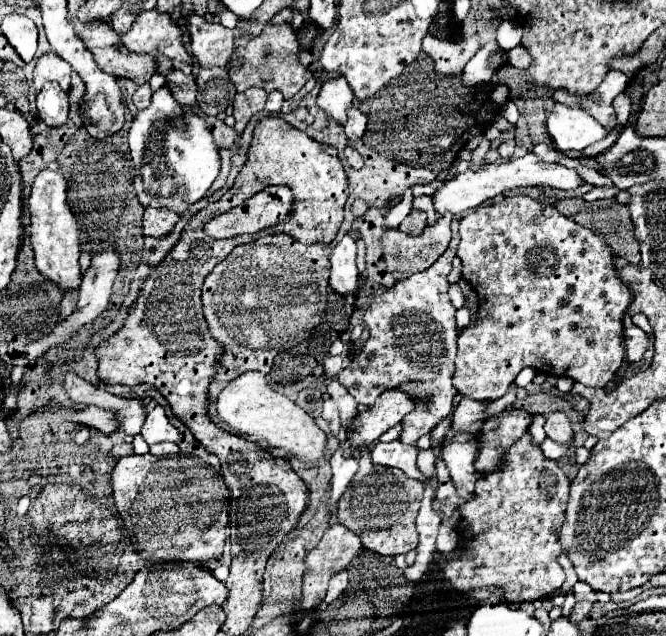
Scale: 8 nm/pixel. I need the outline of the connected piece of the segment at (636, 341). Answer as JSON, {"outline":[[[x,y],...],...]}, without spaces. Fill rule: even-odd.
{"outline":[[[625,316],[623,318],[623,340],[625,340],[627,358],[631,362],[641,360],[643,358],[643,352],[647,348],[647,334],[639,326],[635,326],[631,322],[631,316]]]}

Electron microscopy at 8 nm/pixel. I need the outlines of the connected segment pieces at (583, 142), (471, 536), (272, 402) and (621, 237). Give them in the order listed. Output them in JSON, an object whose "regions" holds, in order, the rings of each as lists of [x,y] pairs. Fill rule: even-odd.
{"regions":[[[[555,104],[553,112],[547,118],[547,130],[553,138],[555,148],[561,152],[581,152],[607,134],[607,130],[591,114],[565,104]]],[[[531,434],[519,438],[519,442],[515,442],[515,446],[511,446],[511,450],[507,452],[507,462],[503,462],[503,466],[499,466],[499,470],[491,474],[481,474],[471,500],[459,506],[459,542],[451,552],[453,558],[445,560],[445,578],[455,586],[455,590],[475,600],[489,598],[495,588],[503,590],[507,602],[537,600],[561,588],[561,584],[565,582],[565,572],[559,566],[557,558],[563,552],[559,544],[559,532],[565,522],[567,496],[569,478],[561,470],[559,462],[545,458],[541,446],[533,442]]],[[[243,372],[233,378],[215,400],[217,416],[221,422],[231,426],[239,436],[251,440],[255,444],[265,442],[271,448],[279,448],[295,458],[299,458],[307,466],[315,466],[325,460],[327,452],[327,436],[319,430],[309,414],[305,414],[295,402],[279,392],[275,392],[263,374],[259,372]]],[[[569,198],[569,200],[559,200],[555,204],[555,208],[559,212],[563,212],[567,218],[575,220],[577,224],[603,236],[617,256],[625,256],[631,264],[637,264],[641,260],[639,240],[635,238],[635,228],[633,228],[633,222],[629,218],[629,208],[625,204],[619,204],[617,200],[607,204],[607,202],[585,202],[583,198]]]]}

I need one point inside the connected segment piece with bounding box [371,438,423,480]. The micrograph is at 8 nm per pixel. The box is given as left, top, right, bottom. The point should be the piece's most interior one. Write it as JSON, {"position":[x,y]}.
{"position":[396,454]}

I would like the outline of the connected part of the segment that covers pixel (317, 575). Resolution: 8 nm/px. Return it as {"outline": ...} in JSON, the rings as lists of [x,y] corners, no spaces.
{"outline":[[[333,524],[323,534],[321,542],[305,558],[309,572],[303,580],[303,598],[301,598],[303,610],[317,606],[325,598],[331,574],[347,568],[347,564],[359,554],[359,550],[361,540],[343,524]]]}

